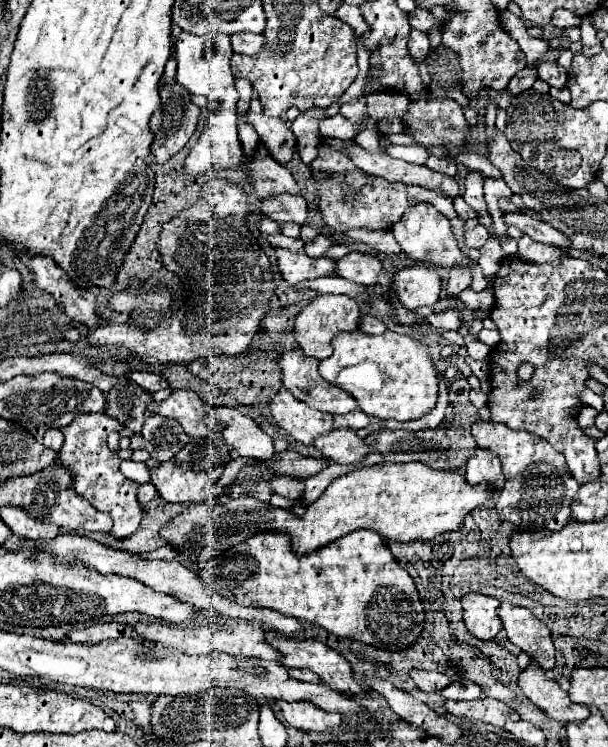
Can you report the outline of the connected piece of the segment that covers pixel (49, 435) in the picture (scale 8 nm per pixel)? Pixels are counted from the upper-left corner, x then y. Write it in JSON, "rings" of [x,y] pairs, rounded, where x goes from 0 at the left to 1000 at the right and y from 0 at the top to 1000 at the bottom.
{"rings":[[[84,574],[71,582],[71,596],[87,601],[87,604],[97,604],[100,596],[104,596],[104,580],[97,574]]]}

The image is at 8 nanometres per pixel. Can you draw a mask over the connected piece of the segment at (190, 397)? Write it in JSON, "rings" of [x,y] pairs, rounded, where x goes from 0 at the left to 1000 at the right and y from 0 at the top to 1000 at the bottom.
{"rings":[[[285,523],[271,537],[252,537],[242,548],[255,556],[288,561],[311,585],[337,585],[347,580],[334,564],[340,556],[340,542],[317,523]]]}

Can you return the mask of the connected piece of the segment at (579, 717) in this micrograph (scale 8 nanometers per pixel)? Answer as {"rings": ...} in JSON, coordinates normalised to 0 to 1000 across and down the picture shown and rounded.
{"rings":[[[880,885],[863,898],[857,898],[854,920],[890,952],[900,954],[903,963],[913,963],[923,971],[959,968],[972,957],[965,944],[939,941],[936,930],[919,920],[919,914],[903,912],[896,898]]]}

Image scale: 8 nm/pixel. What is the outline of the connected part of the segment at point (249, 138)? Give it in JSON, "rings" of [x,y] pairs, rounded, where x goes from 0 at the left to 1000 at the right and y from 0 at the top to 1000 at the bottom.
{"rings":[[[406,162],[393,165],[393,186],[396,186],[396,194],[403,197],[406,207],[416,207],[426,199],[426,194],[429,194],[419,173]]]}

